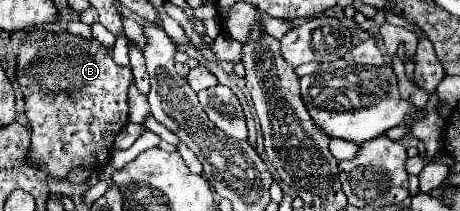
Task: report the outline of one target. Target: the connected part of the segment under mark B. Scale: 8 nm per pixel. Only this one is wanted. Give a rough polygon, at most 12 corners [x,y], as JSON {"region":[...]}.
{"region":[[95,39],[21,45],[27,153],[53,179],[109,161],[131,69]]}

